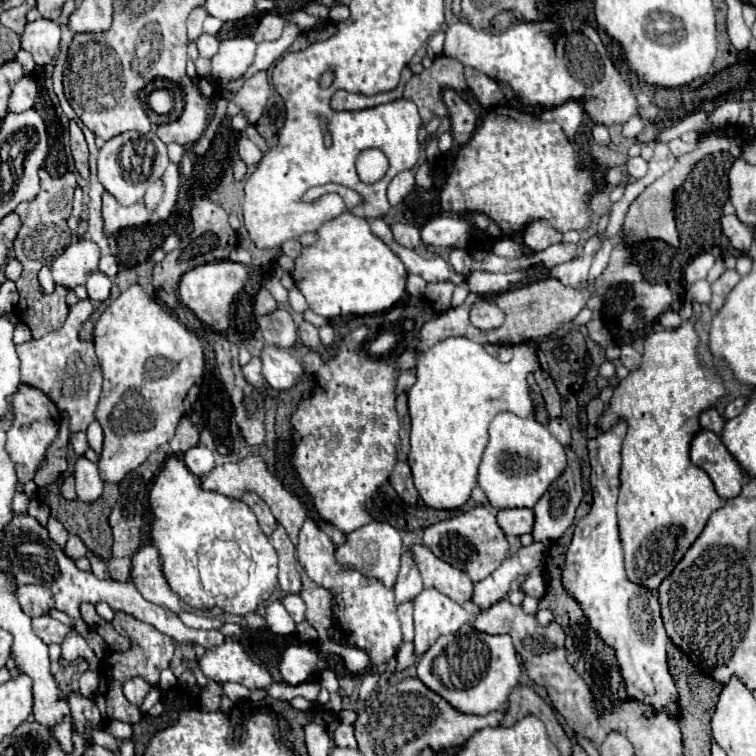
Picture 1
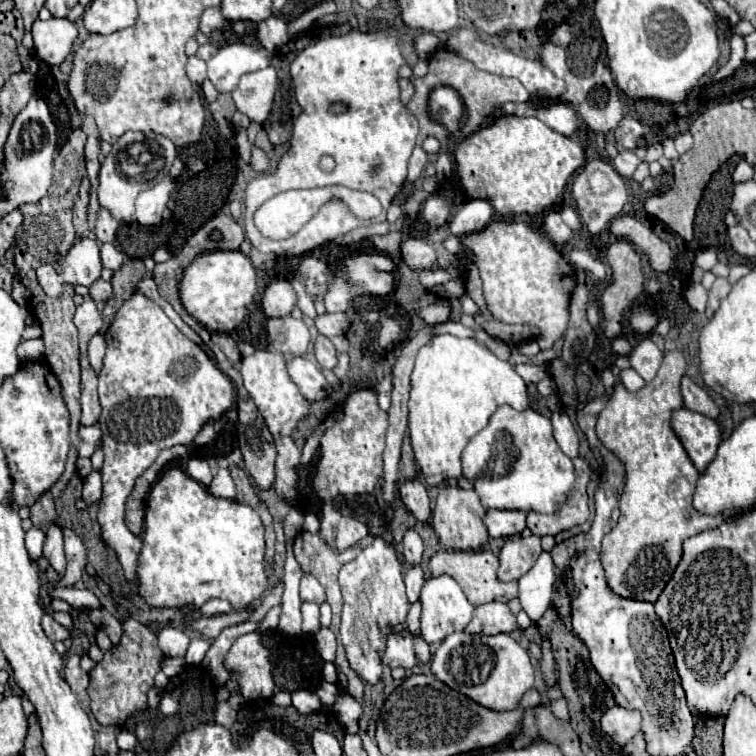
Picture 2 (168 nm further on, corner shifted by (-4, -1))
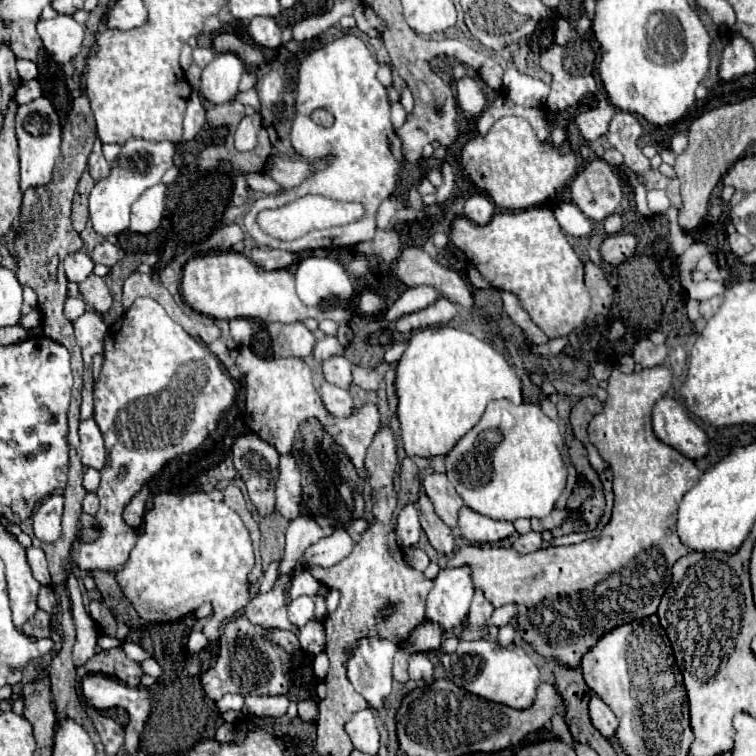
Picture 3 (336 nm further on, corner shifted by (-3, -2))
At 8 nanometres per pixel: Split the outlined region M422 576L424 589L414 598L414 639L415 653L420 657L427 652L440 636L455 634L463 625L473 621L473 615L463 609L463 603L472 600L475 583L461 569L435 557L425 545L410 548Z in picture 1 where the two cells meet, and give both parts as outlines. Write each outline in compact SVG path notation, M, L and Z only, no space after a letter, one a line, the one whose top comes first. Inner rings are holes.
M415 545L410 550L414 554L424 588L435 588L459 605L472 600L475 583L463 570L435 557L425 545Z
M424 588L414 598L415 653L420 657L440 636L455 634L473 615L435 588Z

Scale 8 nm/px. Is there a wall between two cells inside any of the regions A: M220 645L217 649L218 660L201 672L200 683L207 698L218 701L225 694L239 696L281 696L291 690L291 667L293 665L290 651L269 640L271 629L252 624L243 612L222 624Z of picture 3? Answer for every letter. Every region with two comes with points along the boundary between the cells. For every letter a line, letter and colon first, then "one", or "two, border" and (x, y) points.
A: one

